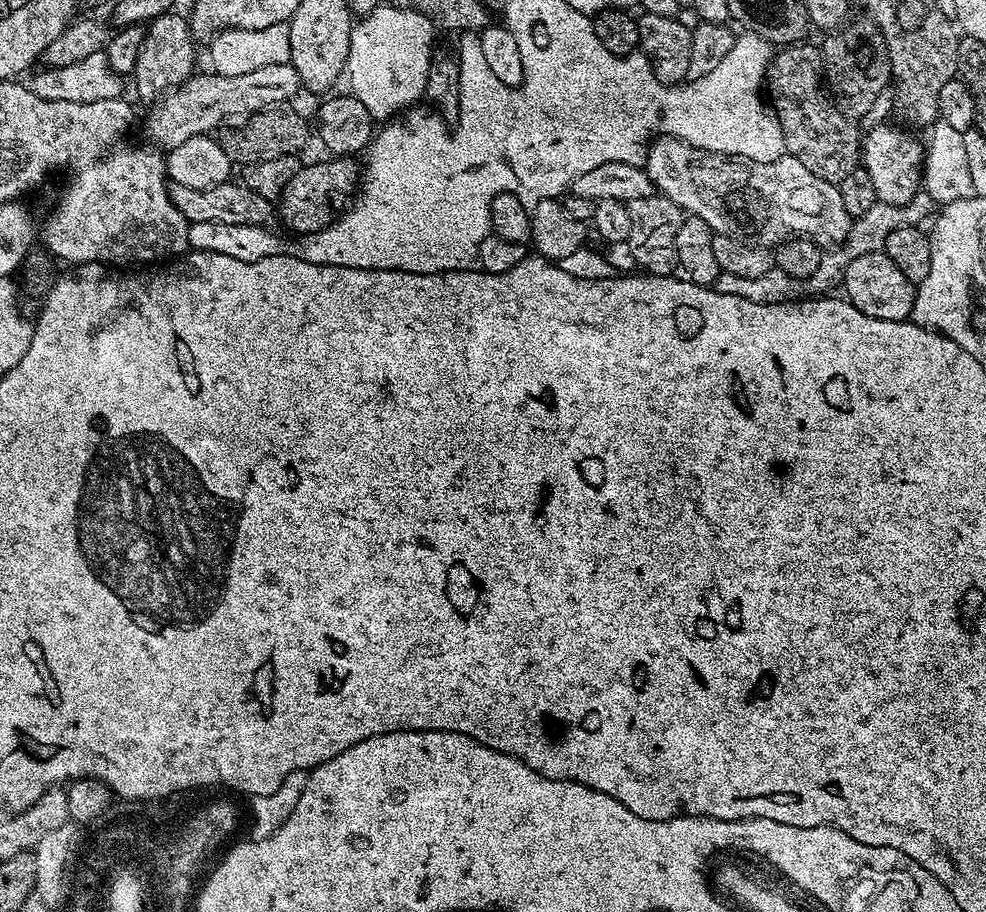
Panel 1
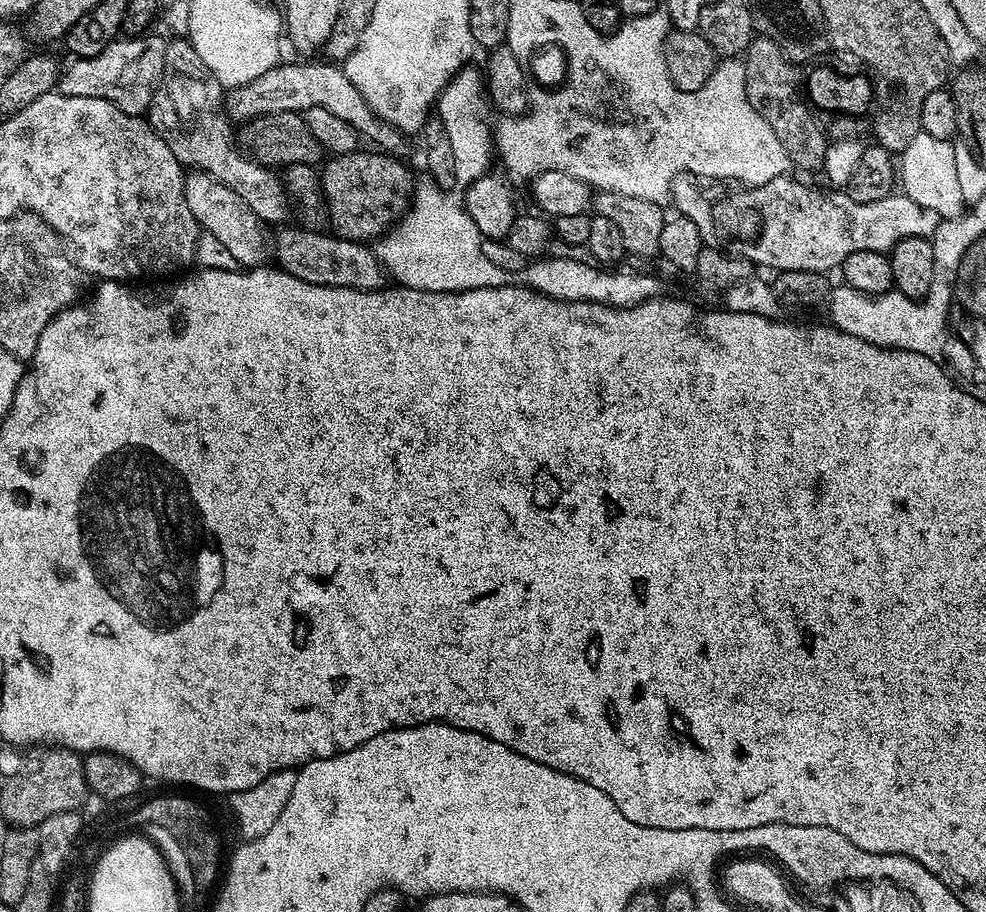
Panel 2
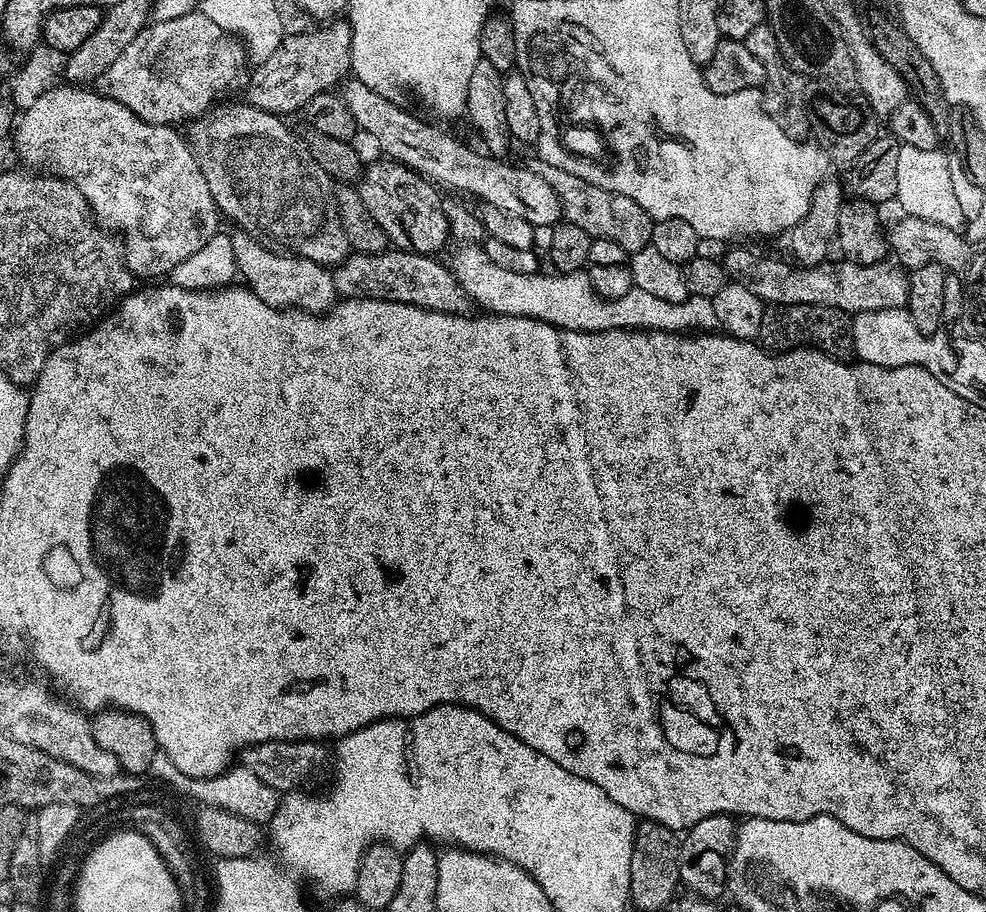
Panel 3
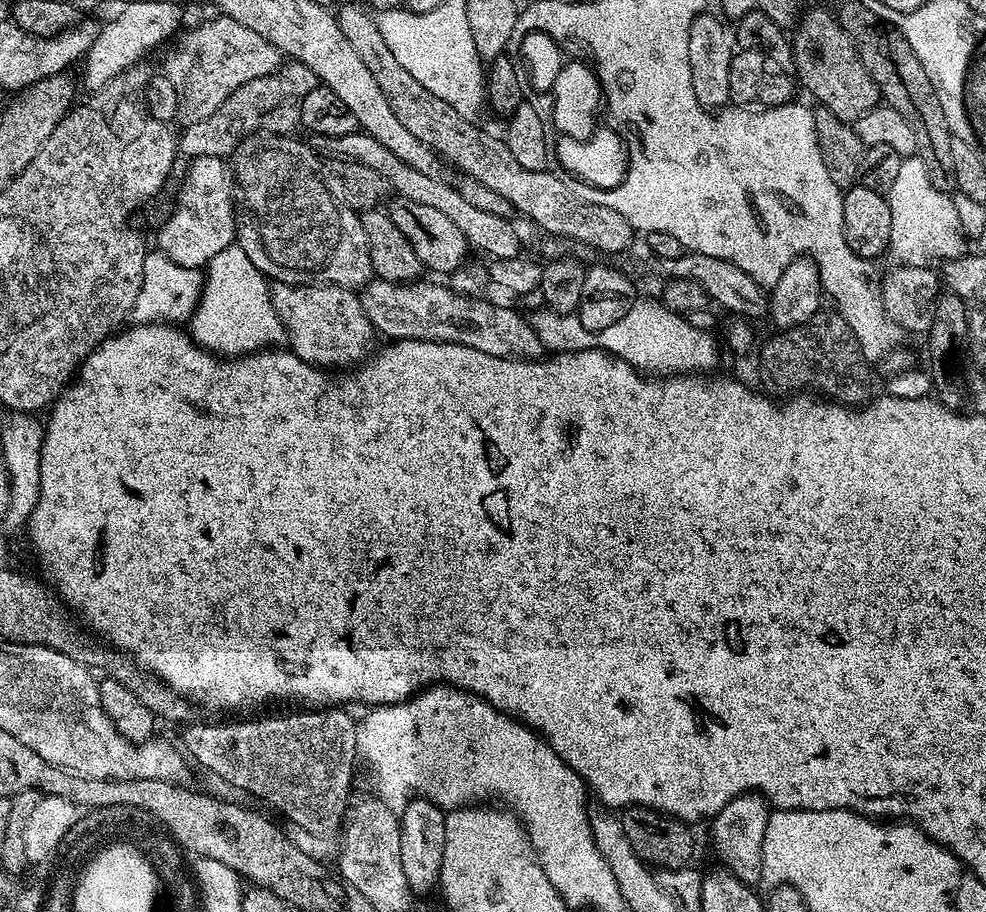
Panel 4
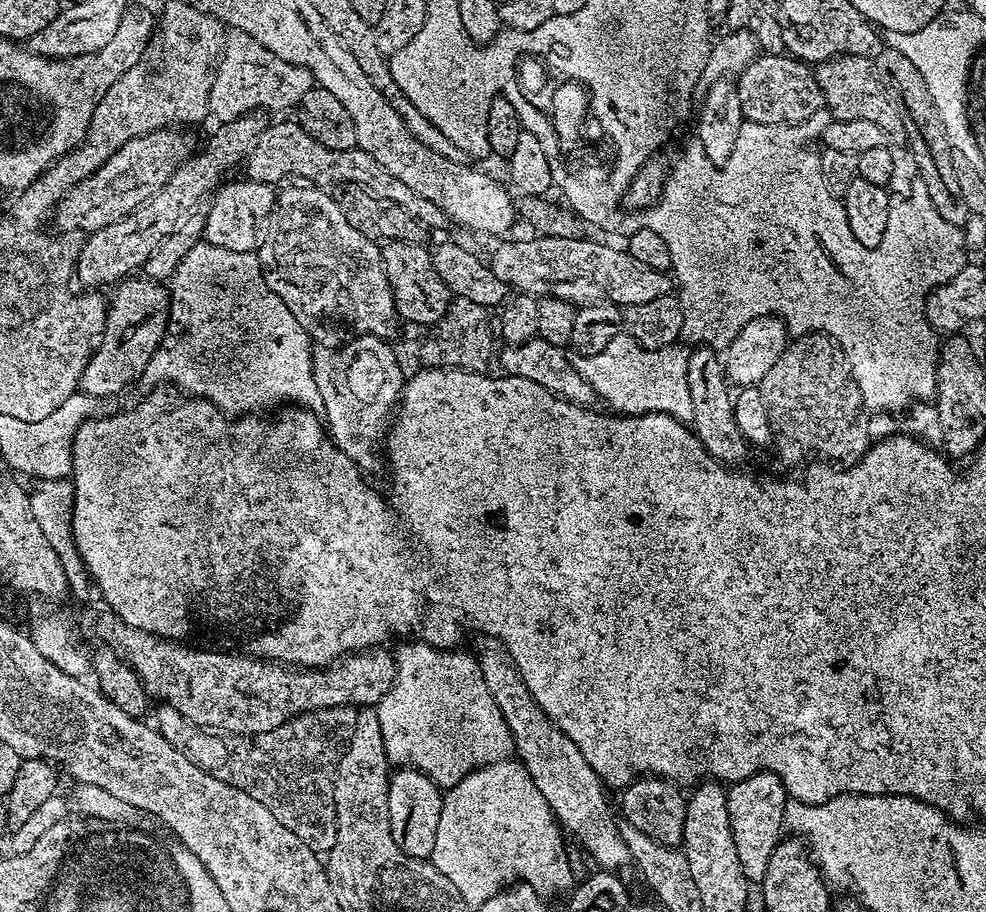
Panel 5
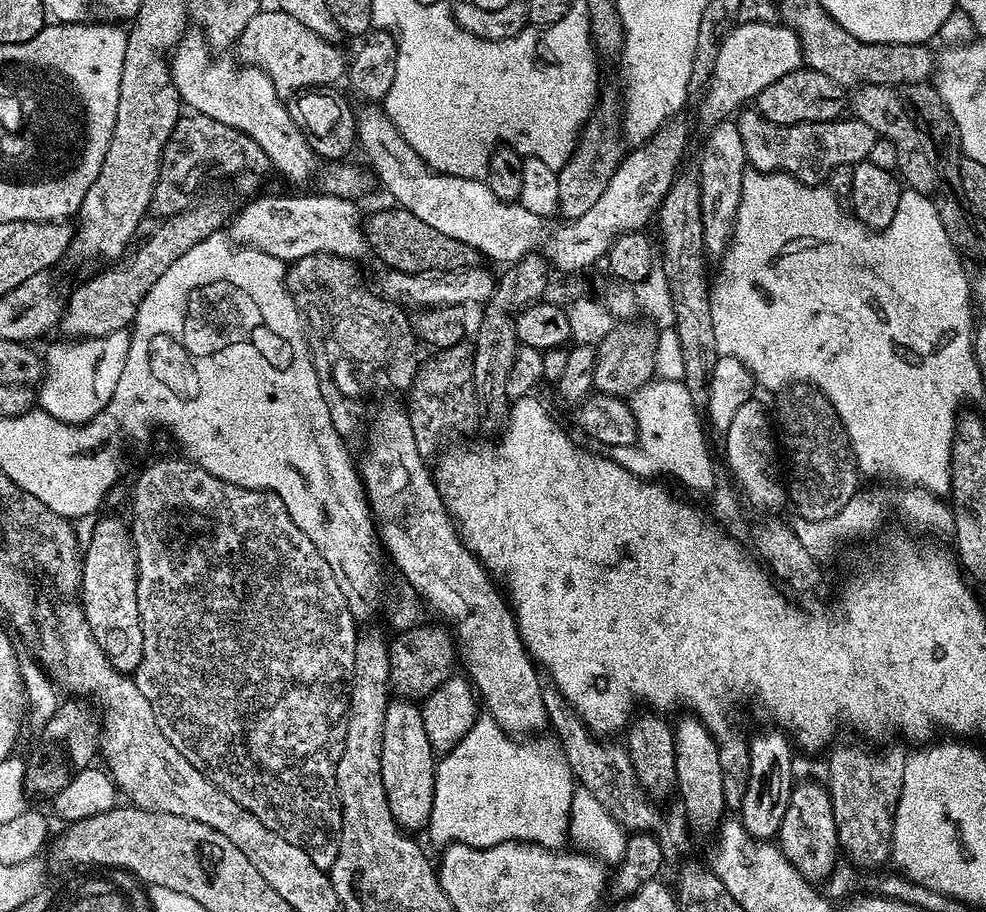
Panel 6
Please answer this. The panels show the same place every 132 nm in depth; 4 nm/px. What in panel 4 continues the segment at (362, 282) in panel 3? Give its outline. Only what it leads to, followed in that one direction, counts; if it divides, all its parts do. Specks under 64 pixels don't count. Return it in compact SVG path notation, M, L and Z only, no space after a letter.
M373 278L364 285L359 293L362 310L372 323L373 329L384 338L392 340L441 340L451 344L470 346L482 350L482 354L510 356L517 360L538 360L545 355L546 349L542 338L532 329L527 319L523 320L512 308L503 308L500 304L491 304L488 298L472 298L456 293L447 283L435 284L432 280L417 278L409 283L386 281Z

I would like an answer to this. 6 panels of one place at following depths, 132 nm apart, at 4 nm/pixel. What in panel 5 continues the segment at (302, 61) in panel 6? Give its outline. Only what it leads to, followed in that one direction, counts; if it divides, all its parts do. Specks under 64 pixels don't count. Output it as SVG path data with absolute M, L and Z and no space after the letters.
M233 31L227 37L224 54L212 77L208 111L217 116L217 121L225 122L255 113L260 107L295 109L313 86L310 70L278 58L278 54L262 46L253 36Z

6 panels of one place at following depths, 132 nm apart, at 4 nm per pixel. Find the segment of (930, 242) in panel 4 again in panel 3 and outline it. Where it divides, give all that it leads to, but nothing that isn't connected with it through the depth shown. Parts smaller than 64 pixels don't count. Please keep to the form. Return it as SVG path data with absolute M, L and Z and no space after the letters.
M901 144L898 150L898 194L896 200L904 207L904 216L917 216L926 222L938 222L938 226L947 228L963 229L966 224L964 220L964 208L956 197L956 184L952 181L952 168L948 160L940 150L922 150L918 146Z

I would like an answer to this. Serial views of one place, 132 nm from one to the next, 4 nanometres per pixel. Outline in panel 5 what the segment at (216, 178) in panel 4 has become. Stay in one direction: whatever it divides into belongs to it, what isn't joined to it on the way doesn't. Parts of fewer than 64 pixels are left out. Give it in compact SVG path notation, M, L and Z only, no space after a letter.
M241 178L236 182L223 183L211 199L210 210L204 224L205 241L220 249L234 250L235 253L255 253L266 240L274 204L278 194L273 185L257 180Z

